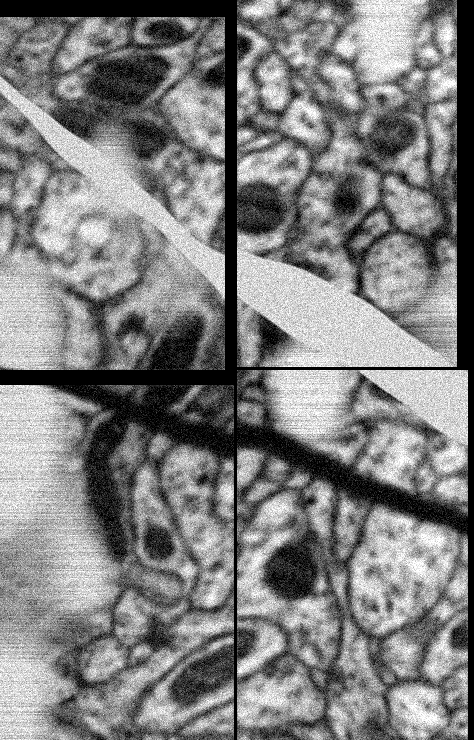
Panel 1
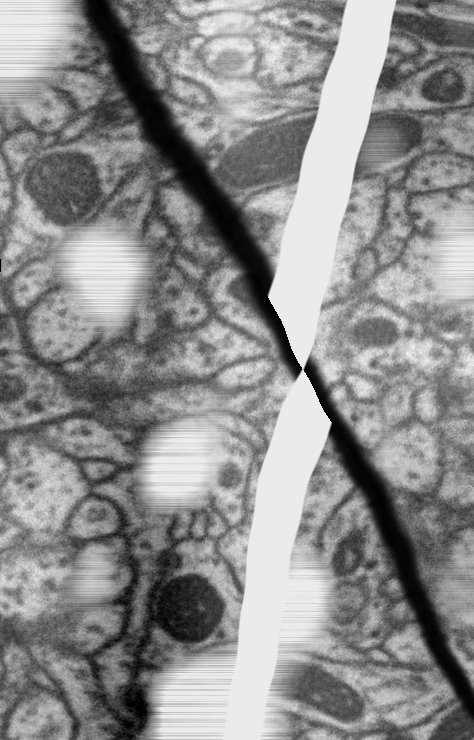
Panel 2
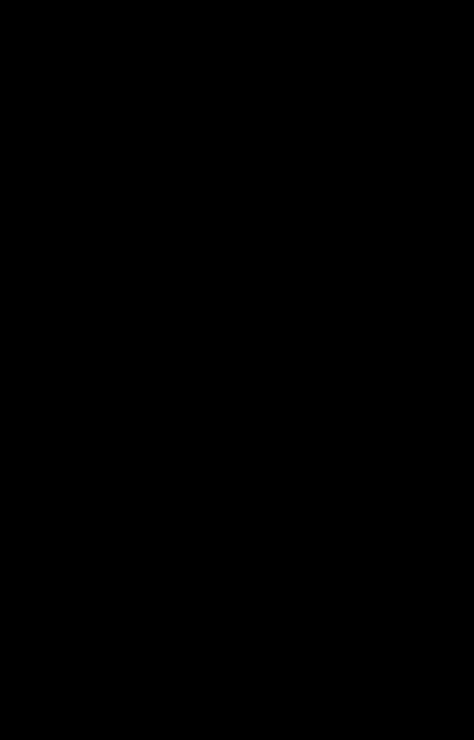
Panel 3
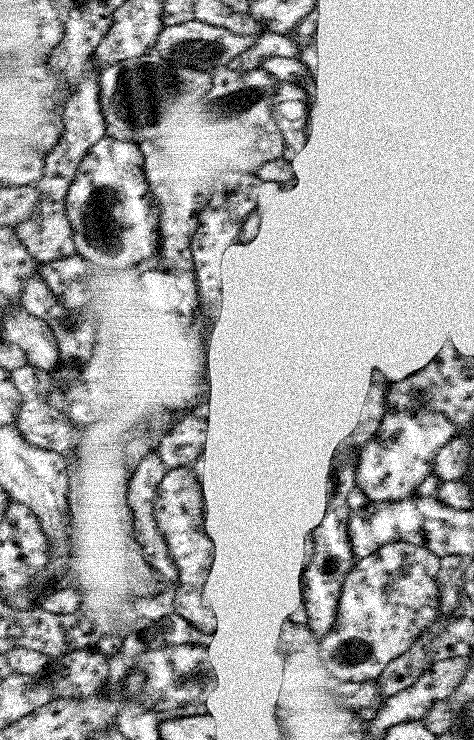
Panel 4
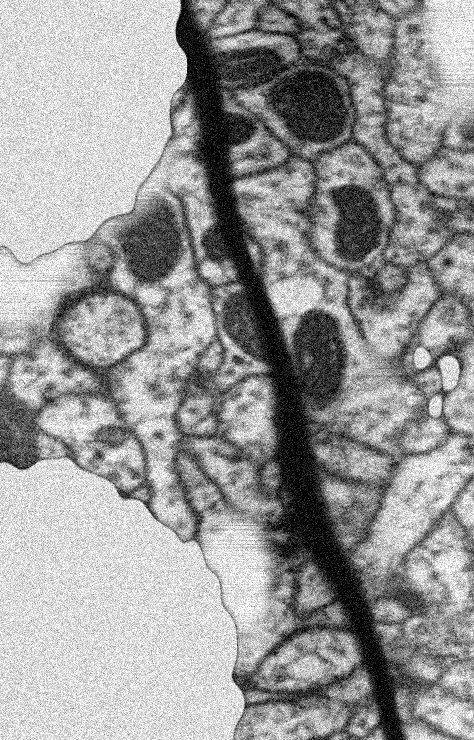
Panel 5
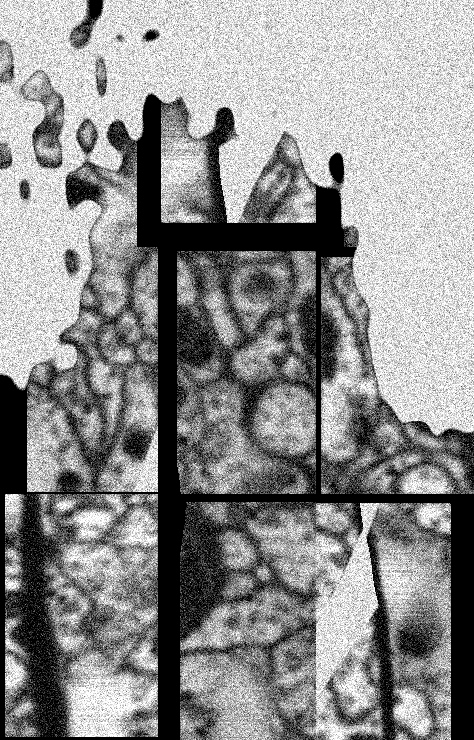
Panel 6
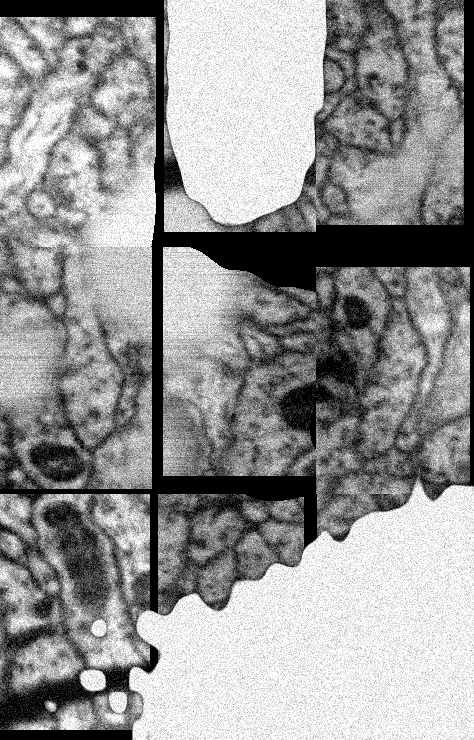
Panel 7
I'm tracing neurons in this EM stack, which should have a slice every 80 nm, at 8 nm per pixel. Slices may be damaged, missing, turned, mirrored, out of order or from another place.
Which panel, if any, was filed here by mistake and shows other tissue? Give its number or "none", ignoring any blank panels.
none

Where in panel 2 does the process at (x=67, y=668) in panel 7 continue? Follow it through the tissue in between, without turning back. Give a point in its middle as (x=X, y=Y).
(x=62, y=328)

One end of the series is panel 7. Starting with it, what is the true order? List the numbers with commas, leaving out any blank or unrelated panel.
7, 5, 4, 6, 1, 2

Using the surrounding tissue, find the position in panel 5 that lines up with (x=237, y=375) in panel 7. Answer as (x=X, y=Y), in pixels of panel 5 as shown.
(x=382, y=44)

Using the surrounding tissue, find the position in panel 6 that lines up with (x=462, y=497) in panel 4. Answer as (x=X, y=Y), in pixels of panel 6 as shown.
(x=241, y=588)

